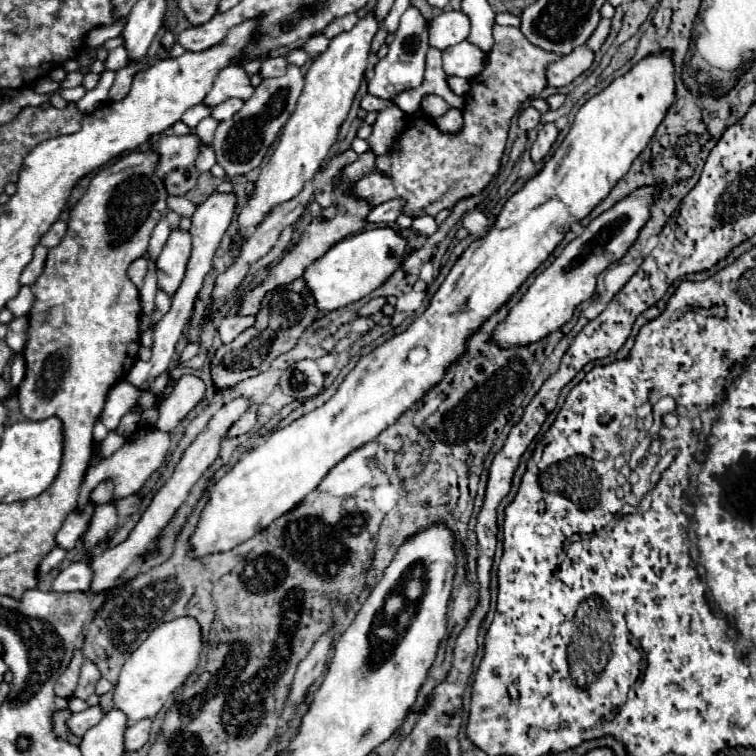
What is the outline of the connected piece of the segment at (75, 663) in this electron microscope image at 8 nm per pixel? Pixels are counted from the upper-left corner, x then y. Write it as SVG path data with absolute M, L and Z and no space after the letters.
M77 649L75 651L75 655L73 655L73 659L71 659L71 663L69 663L69 667L65 669L65 673L59 677L59 681L57 681L57 697L63 697L63 699L69 699L71 695L73 695L73 691L75 691L75 687L77 687L77 679L79 679L79 669L81 669L81 665L83 665L83 653Z

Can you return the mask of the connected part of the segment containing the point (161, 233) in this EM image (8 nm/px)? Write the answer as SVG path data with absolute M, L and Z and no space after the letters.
M161 219L159 225L157 225L155 231L153 231L153 237L151 237L151 243L149 243L149 255L157 257L157 255L161 253L163 245L165 245L165 241L167 241L167 237L169 237L169 233L171 233L171 227L169 227L167 219Z

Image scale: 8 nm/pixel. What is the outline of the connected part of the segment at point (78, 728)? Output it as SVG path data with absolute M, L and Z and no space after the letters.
M89 707L81 713L73 713L69 719L67 719L67 729L71 735L75 737L83 737L85 731L89 731L93 725L97 725L101 721L103 713L101 713L101 707Z

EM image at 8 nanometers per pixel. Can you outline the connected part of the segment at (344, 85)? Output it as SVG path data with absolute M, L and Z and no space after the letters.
M369 13L363 17L363 21L359 21L359 25L355 25L355 29L333 37L329 49L311 61L297 107L291 113L289 121L285 123L271 159L267 161L265 167L261 167L261 173L255 181L255 191L245 199L245 205L237 215L239 221L237 233L241 237L249 235L255 227L259 227L263 219L279 203L293 199L303 189L303 185L311 181L321 169L321 163L325 161L329 149L337 141L339 127L345 121L351 103L355 99L355 93L363 81L371 39L377 33L377 29L379 23L375 15Z

